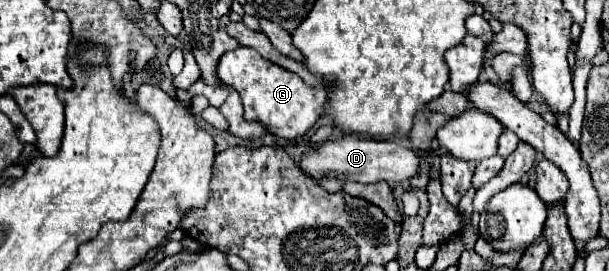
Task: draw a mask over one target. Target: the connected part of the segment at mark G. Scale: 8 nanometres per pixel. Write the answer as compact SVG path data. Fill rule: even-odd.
M238 47L224 53L218 63L218 77L224 85L238 91L246 121L258 121L268 127L268 133L284 139L302 137L320 119L328 101L328 91L324 85L306 85L296 73L270 63L250 47Z

